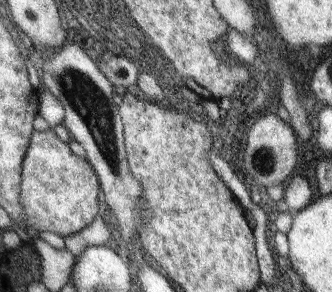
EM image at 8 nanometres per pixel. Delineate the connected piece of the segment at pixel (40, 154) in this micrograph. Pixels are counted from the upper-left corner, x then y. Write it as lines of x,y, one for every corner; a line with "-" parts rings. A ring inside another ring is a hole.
52,129
33,130
22,159
20,204
25,223
32,232
52,231
62,238
79,233
95,221
100,186
94,168
70,150

